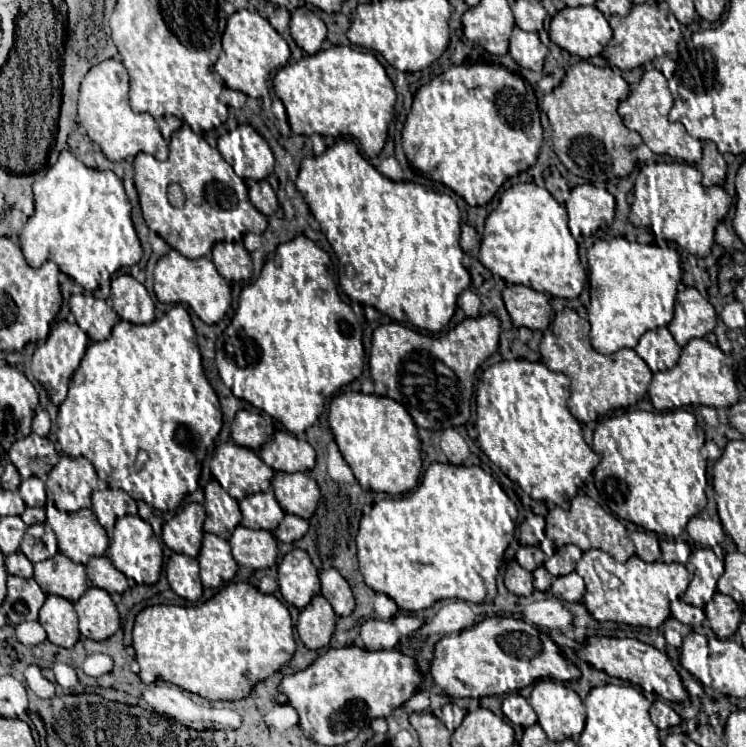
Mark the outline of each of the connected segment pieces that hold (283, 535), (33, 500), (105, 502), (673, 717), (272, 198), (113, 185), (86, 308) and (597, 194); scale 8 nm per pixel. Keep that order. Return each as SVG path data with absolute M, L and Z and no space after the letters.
M286 514L274 534L276 534L276 538L278 538L280 542L296 542L296 540L300 540L306 532L308 532L308 522L306 522L304 518L294 516L294 514Z
M38 478L22 480L18 492L20 492L22 500L26 502L26 506L38 506L38 508L44 508L46 492L44 492L44 482L42 482L42 480L38 480Z
M106 488L92 492L92 510L108 534L114 522L125 515L137 514L136 501L123 490Z
M658 700L658 702L652 704L652 708L650 708L650 718L652 718L652 722L654 722L660 730L668 730L668 728L678 726L678 724L682 722L680 716L678 716L666 702L662 702L662 700Z
M266 180L250 182L250 200L256 206L256 210L262 212L264 216L272 216L278 210L276 194Z
M62 150L58 162L40 180L34 182L34 206L36 206L36 212L22 228L20 240L18 240L20 250L32 268L38 268L46 260L50 260L66 276L70 276L76 284L80 284L85 291L94 294L96 289L106 284L110 284L111 289L112 276L118 268L134 266L140 262L142 246L138 242L138 236L130 218L132 206L120 178L114 172L92 170L84 166L68 150Z
M92 294L72 296L70 310L78 326L88 334L92 342L106 340L112 334L114 324L120 320L120 316L106 304L106 300L98 300Z
M582 184L572 188L570 198L566 200L566 210L568 210L568 226L574 238L586 238L598 232L604 226L610 226L614 220L614 196L608 190L600 190L592 184Z

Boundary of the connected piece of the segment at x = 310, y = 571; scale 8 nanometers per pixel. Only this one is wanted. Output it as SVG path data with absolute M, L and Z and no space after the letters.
M292 550L278 566L278 586L282 598L302 610L320 592L318 570L304 550Z

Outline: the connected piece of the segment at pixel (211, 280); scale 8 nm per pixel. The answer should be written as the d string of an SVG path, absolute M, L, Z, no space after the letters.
M176 250L162 256L154 268L154 294L166 304L188 304L202 322L216 324L230 308L230 284L218 274L210 258L188 260Z

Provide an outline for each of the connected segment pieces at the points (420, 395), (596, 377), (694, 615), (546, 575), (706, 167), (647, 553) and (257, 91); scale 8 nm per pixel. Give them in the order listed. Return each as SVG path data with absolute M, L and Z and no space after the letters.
M494 314L466 318L442 336L414 332L392 321L374 330L370 350L370 374L378 396L394 398L406 406L418 428L458 428L470 418L470 396L478 366L498 350L500 322Z
M564 308L562 312L556 312L552 330L548 330L540 342L540 354L542 362L554 370L562 372L570 378L570 400L568 410L578 422L594 422L600 416L634 406L644 394L652 380L652 372L646 366L646 362L630 348L618 350L616 354L602 356L592 350L590 340L590 322L580 318L572 308Z
M682 600L672 602L672 604L670 604L670 608L672 608L672 616L674 616L676 620L680 620L682 624L692 626L692 628L702 626L702 622L704 622L704 619L706 618L702 608L690 606L690 604L682 602Z
M544 566L536 568L532 574L534 574L534 586L536 586L538 590L542 590L542 592L550 590L550 584L552 584L552 576L550 576L550 572L548 572Z
M704 142L704 156L702 160L696 164L696 168L702 172L704 186L722 186L724 178L726 178L726 162L722 158L722 154L716 150L716 146L712 142Z
M632 532L632 542L636 544L636 556L644 562L656 562L660 560L660 546L658 538L654 538L648 532Z
M238 10L228 18L226 30L222 34L222 52L214 68L228 88L244 92L252 98L262 98L268 94L268 78L272 78L272 72L280 70L288 60L290 48L268 20L258 12Z

